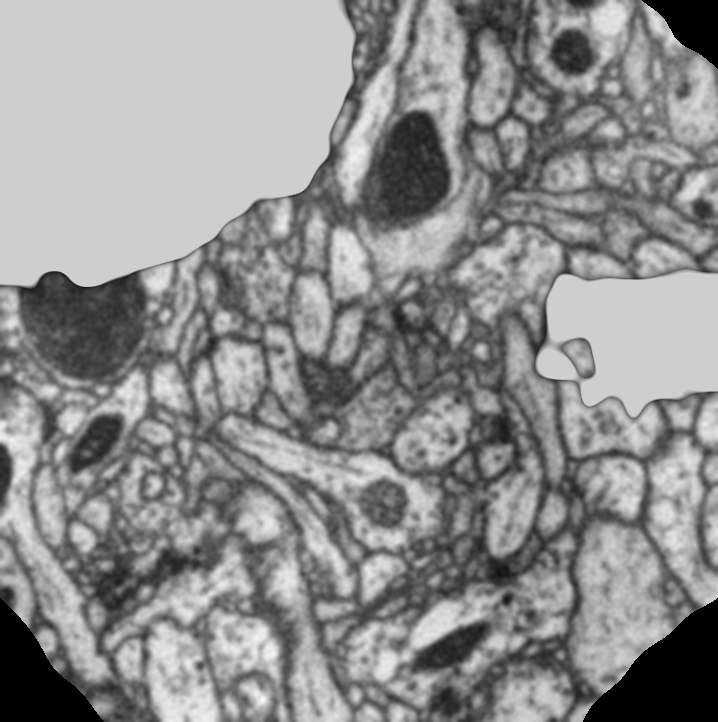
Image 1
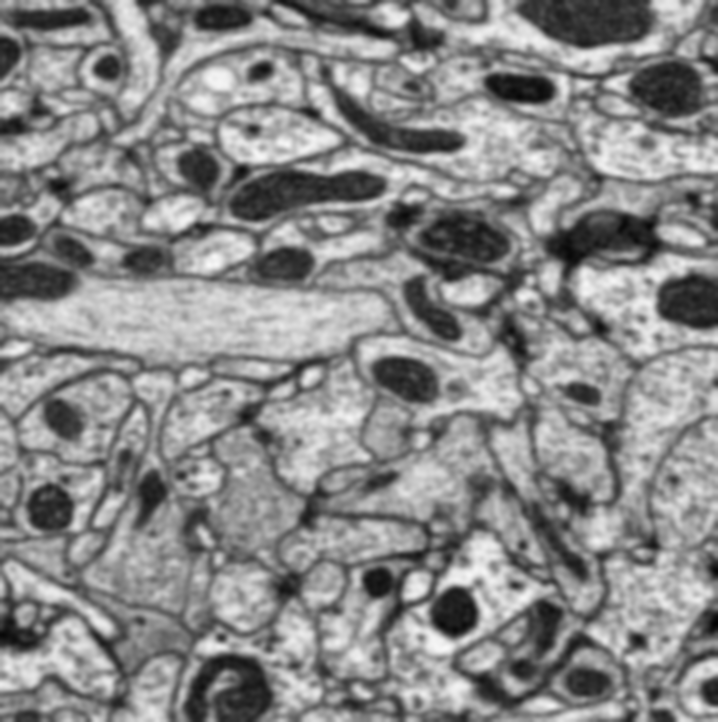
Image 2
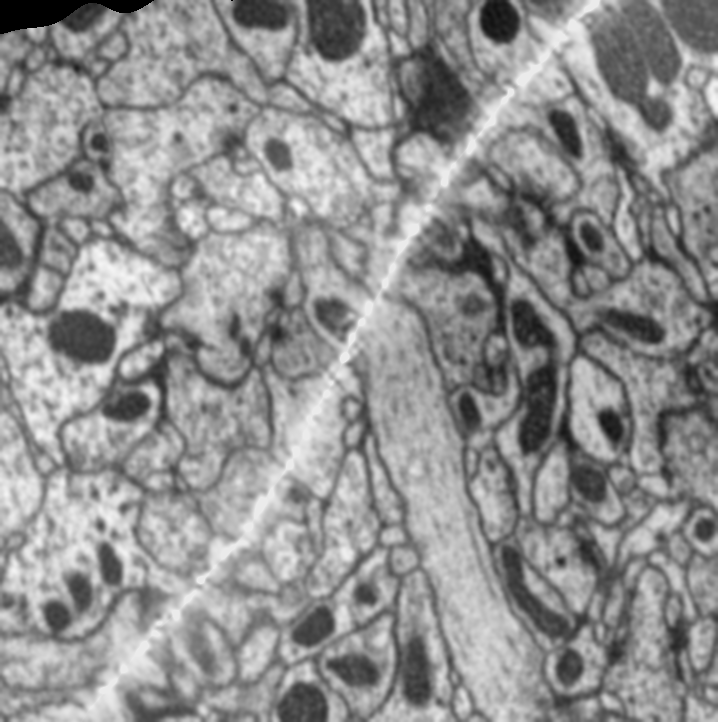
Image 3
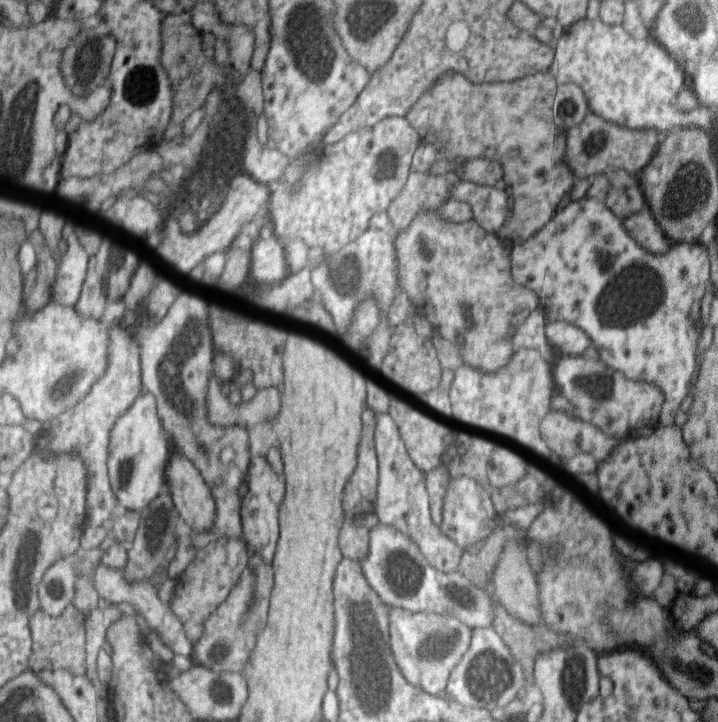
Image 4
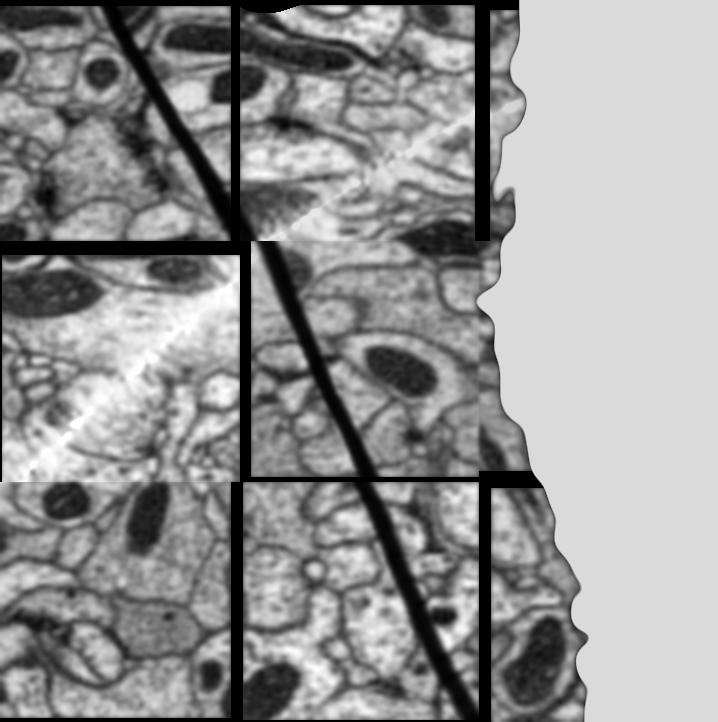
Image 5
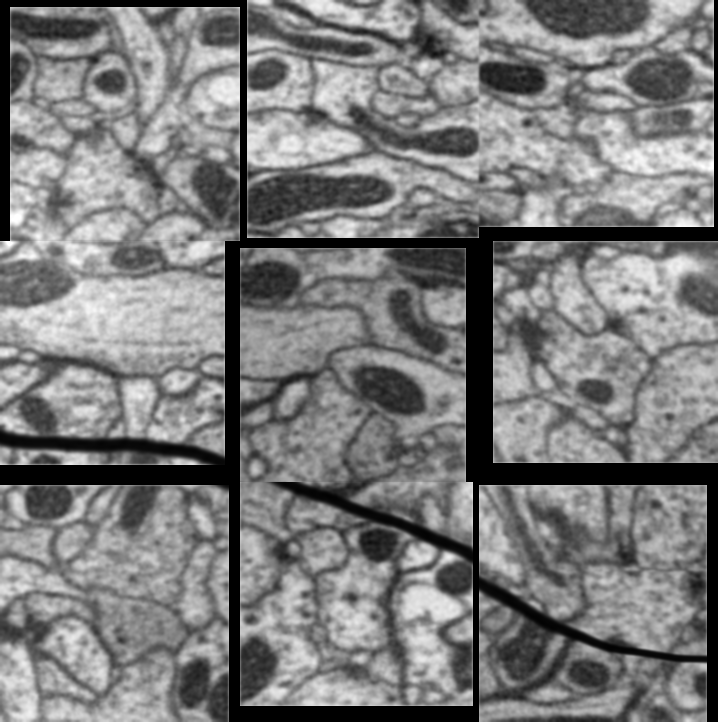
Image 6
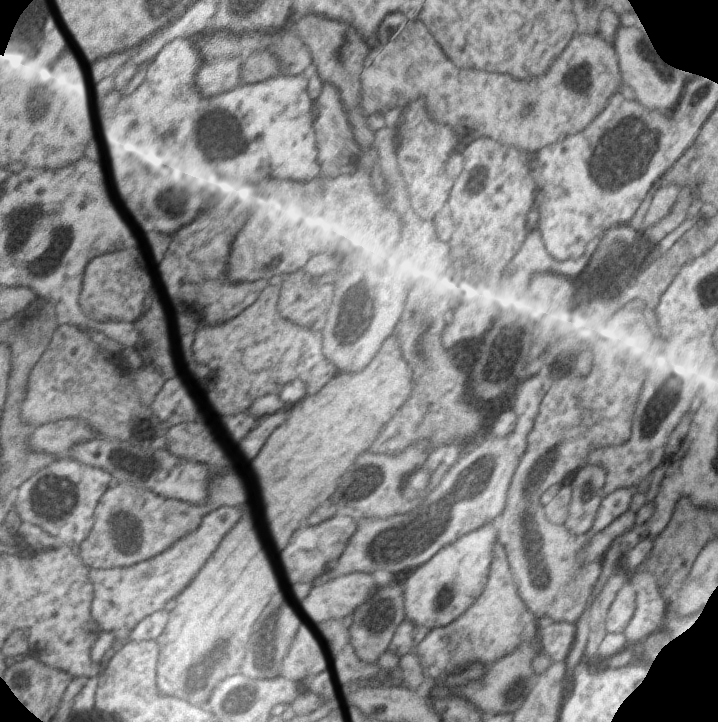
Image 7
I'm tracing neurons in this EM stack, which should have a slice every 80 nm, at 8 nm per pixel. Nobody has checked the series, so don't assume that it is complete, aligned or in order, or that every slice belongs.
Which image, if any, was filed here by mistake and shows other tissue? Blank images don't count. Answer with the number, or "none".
1

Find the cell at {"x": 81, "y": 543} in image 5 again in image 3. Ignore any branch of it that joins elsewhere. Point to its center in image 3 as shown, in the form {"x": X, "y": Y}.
{"x": 255, "y": 654}

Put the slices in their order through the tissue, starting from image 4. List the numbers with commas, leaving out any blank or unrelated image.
4, 3, 7, 2, 6, 5

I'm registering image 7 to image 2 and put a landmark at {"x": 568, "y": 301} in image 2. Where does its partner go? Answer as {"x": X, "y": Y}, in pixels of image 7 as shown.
{"x": 538, "y": 248}

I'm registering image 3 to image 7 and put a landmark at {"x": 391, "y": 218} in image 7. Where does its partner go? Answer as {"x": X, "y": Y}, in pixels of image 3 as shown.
{"x": 257, "y": 240}

